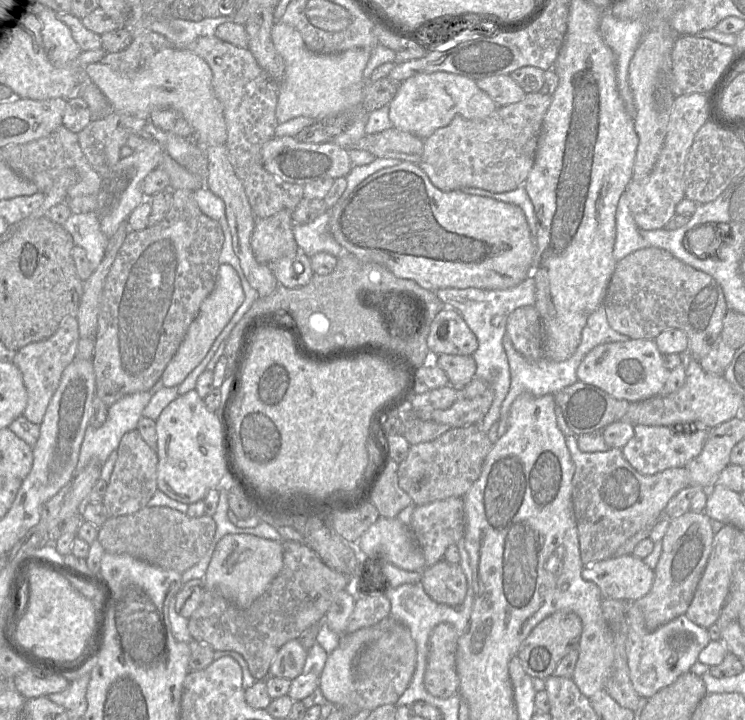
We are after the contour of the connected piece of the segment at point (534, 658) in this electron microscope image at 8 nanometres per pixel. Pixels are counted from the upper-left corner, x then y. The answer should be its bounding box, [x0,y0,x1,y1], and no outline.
[517,611,582,679]

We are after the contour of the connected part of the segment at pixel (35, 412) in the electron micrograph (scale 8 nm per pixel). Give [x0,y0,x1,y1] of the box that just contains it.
[12,316,79,425]

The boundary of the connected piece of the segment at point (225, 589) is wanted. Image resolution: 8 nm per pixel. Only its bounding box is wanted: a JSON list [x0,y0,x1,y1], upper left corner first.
[203,534,283,608]

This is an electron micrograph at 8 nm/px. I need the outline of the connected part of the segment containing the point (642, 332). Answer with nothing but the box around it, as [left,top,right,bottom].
[603,246,728,360]

